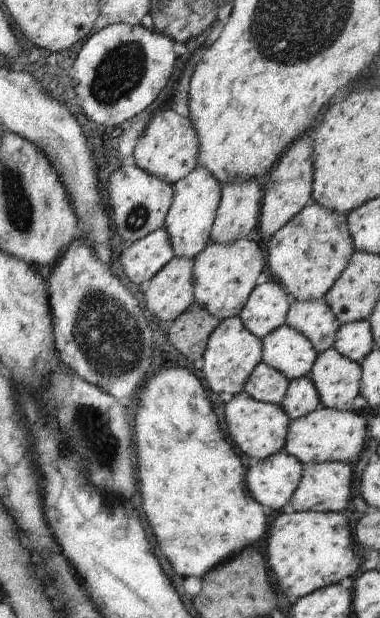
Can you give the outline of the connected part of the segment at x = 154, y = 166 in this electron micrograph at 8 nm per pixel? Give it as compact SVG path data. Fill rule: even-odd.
M173 108L156 114L138 138L134 148L134 163L158 179L174 185L197 166L199 141L190 118L179 115Z

